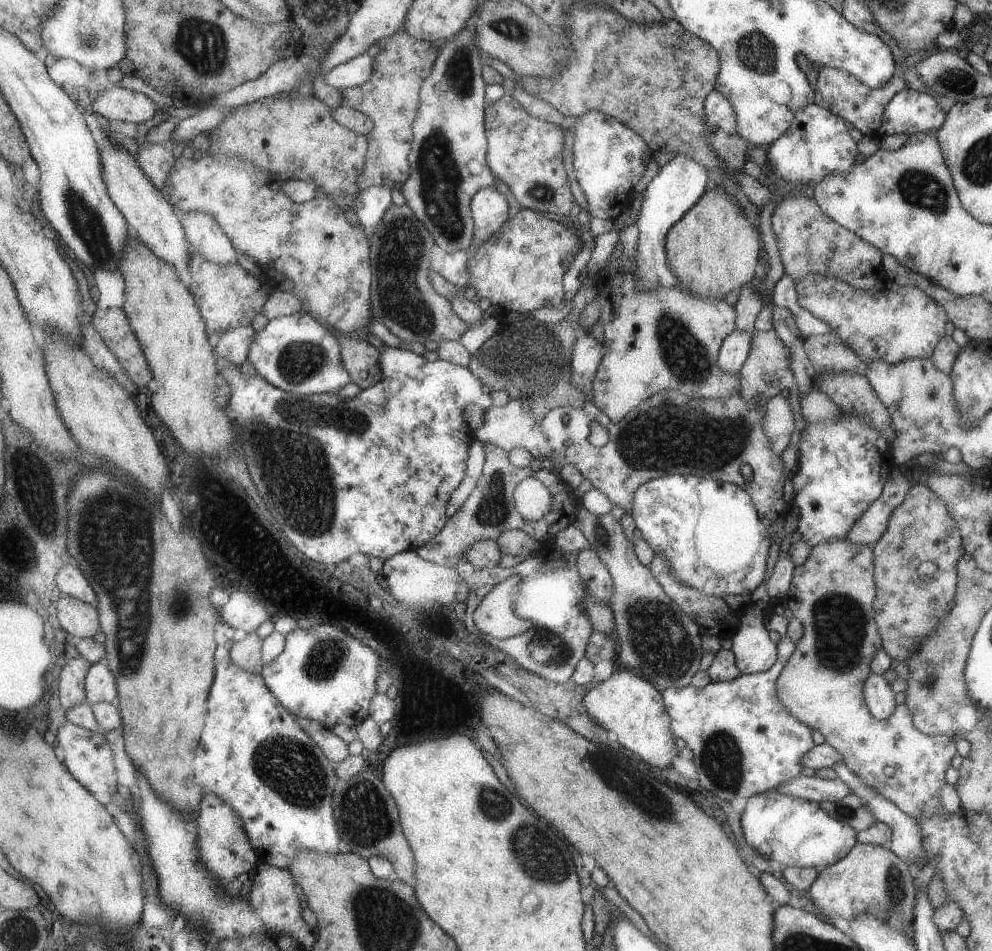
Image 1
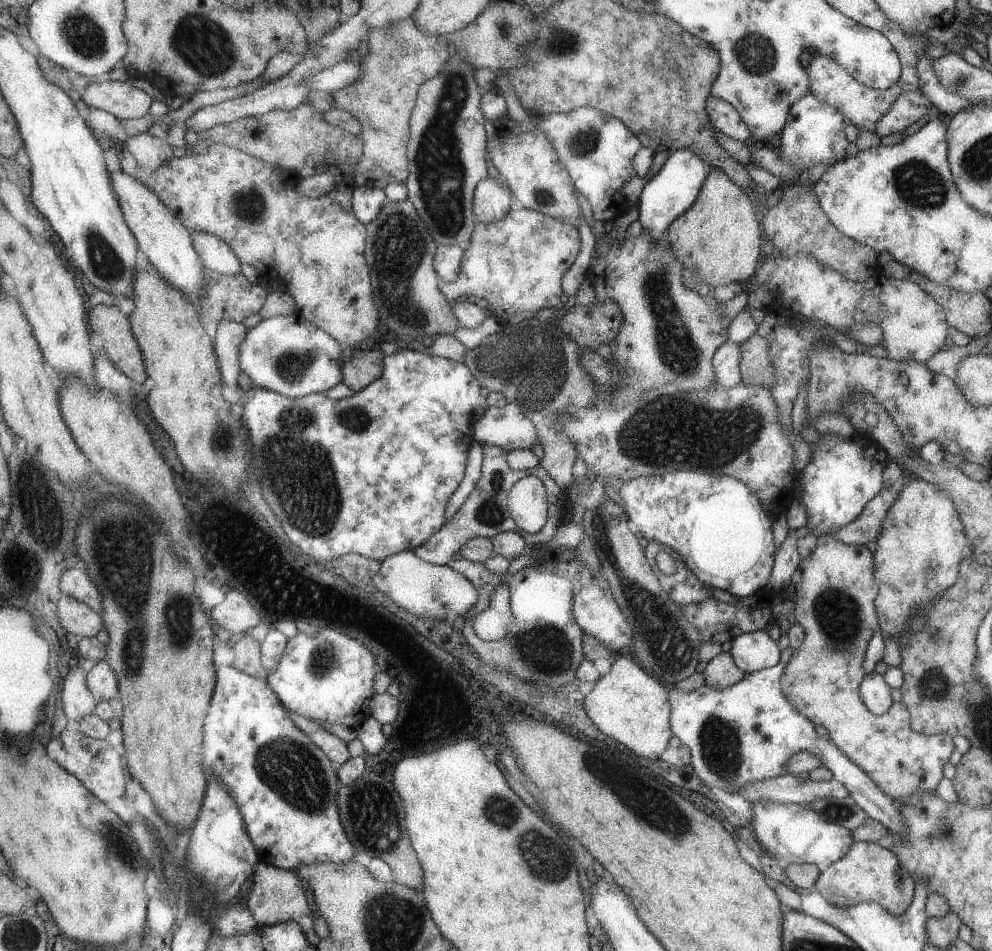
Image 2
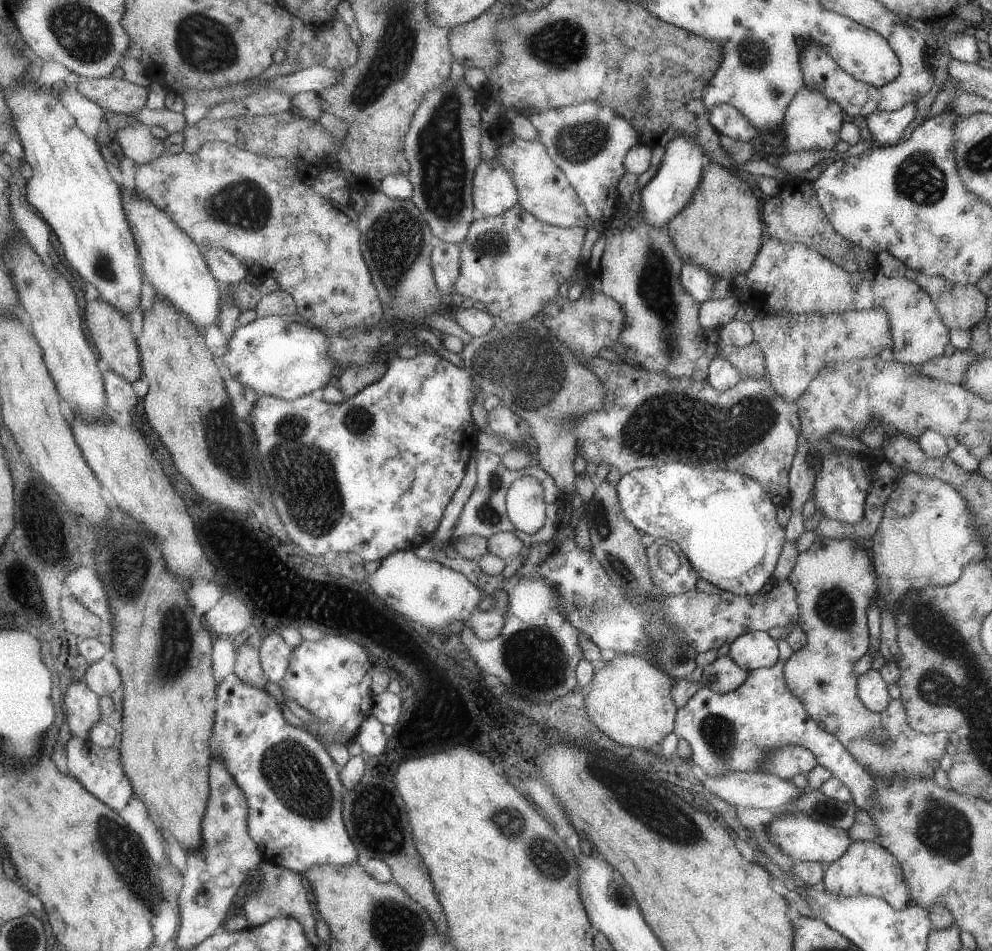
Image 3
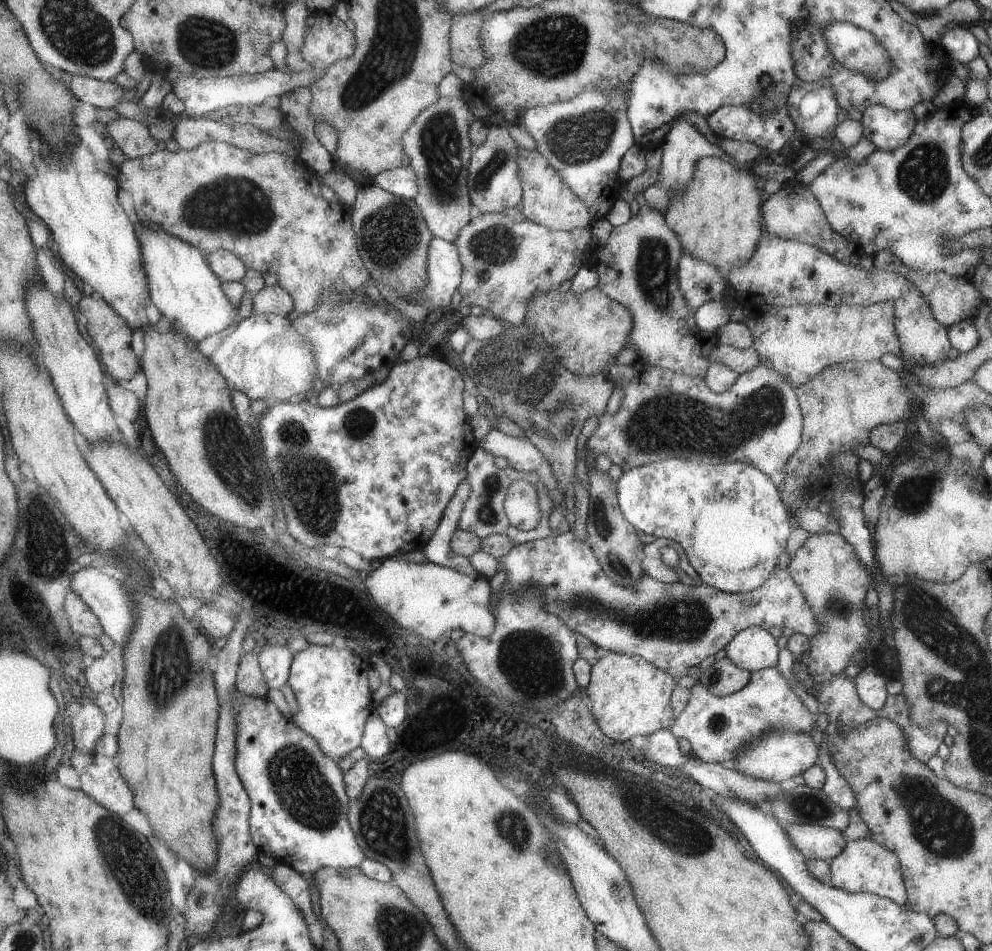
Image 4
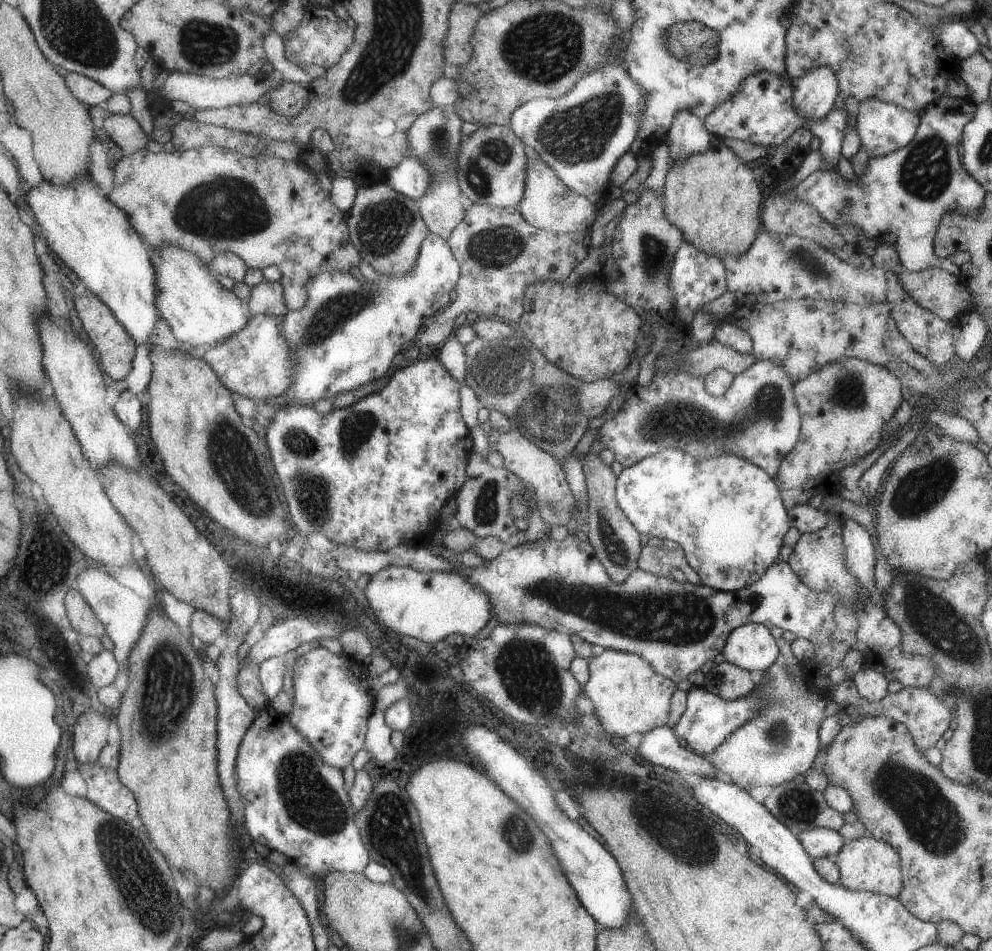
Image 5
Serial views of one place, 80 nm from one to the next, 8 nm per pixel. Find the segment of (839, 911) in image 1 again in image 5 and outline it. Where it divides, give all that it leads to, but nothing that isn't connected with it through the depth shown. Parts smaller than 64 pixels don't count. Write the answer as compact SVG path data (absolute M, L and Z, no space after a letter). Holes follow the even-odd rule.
M864 836L844 844L843 849L833 858L839 881L837 885L853 891L867 891L897 898L903 889L903 876L900 874L900 854L895 847L883 840Z

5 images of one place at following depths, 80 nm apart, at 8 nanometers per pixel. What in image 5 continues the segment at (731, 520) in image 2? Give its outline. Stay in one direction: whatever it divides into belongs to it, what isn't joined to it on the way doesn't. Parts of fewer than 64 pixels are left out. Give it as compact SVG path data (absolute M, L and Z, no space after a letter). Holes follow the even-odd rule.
M665 448L660 454L653 454L646 457L645 461L637 462L637 465L624 468L618 476L616 490L619 507L637 528L638 533L647 535L647 537L652 536L661 540L670 539L677 542L685 550L687 561L702 579L702 584L719 591L737 591L747 585L753 585L753 582L760 581L769 570L769 564L775 560L777 550L780 550L783 545L784 535L788 533L787 528L791 525L787 524L787 520L790 520L788 513L785 512L787 508L783 508L784 504L781 504L779 485L772 476L769 476L767 471L756 466L751 460L739 458L735 454L719 454L719 456L711 456L711 458L699 456L697 458L697 456L693 456L685 450L679 450L679 448Z

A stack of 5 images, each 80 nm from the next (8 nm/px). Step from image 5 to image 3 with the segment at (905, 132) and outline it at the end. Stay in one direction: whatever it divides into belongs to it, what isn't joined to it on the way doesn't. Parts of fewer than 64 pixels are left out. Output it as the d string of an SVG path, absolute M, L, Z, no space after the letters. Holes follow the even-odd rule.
M915 103L904 104L901 108L894 111L873 111L866 119L866 125L873 137L873 142L885 146L886 142L897 144L897 138L905 130L909 122L915 118L917 107Z

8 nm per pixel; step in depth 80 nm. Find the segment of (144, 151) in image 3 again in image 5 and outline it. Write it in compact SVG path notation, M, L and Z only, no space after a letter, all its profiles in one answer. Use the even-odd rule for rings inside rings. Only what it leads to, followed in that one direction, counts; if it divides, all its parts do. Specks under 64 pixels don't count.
M111 114L103 121L102 126L113 142L119 147L129 150L131 155L149 146L150 135L130 114Z

